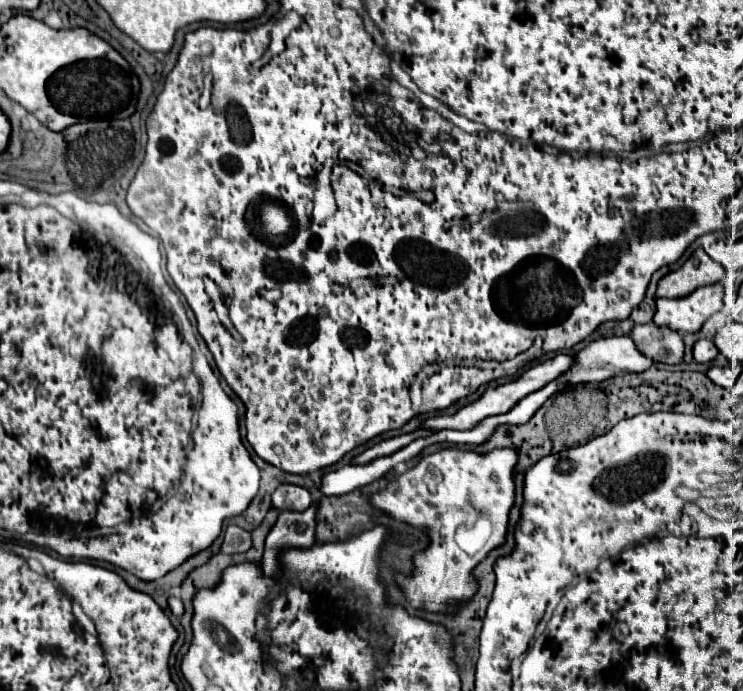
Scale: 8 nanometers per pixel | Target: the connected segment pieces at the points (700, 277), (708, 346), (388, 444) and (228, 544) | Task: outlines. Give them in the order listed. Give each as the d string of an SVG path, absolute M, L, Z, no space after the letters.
M698 247L690 259L676 271L668 273L658 281L656 297L686 297L696 287L706 283L718 283L724 279L724 267L712 261L702 247Z
M698 339L694 345L694 359L698 363L710 363L716 359L718 353L718 347L710 339Z
M414 431L414 433L408 433L408 435L400 435L400 437L394 437L394 439L380 441L380 443L376 443L374 447L366 449L364 453L356 455L356 457L354 457L354 463L370 463L372 459L390 455L390 453L398 451L400 447L404 447L406 443L410 443L410 441L414 441L414 439L418 439L418 437L426 437L426 435L430 435L430 433L432 433L432 431Z
M228 525L226 533L224 533L224 543L222 543L222 553L246 553L252 547L252 537L248 531L236 527L236 525Z

